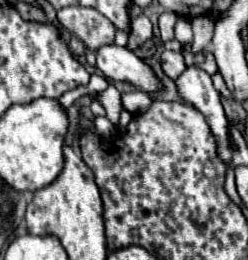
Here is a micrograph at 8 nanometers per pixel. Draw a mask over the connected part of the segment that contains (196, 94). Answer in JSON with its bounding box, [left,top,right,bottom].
[176,67,232,165]

